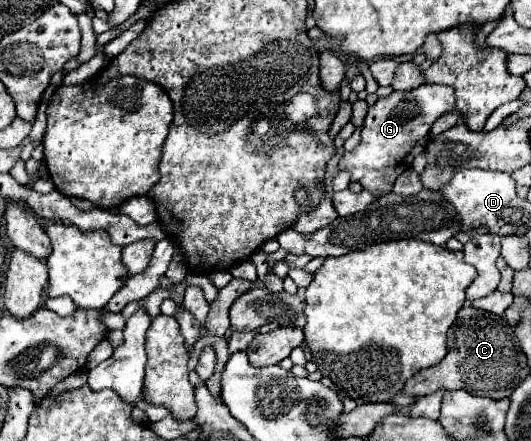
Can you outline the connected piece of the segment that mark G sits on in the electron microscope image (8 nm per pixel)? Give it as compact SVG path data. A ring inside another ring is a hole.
M423 83L411 91L393 91L389 97L377 99L377 103L369 107L369 113L365 117L365 125L361 129L361 143L355 147L355 151L341 157L339 167L347 169L351 173L351 181L359 181L365 191L373 195L389 193L395 179L411 167L415 155L425 151L431 125L453 107L453 89L433 83Z

